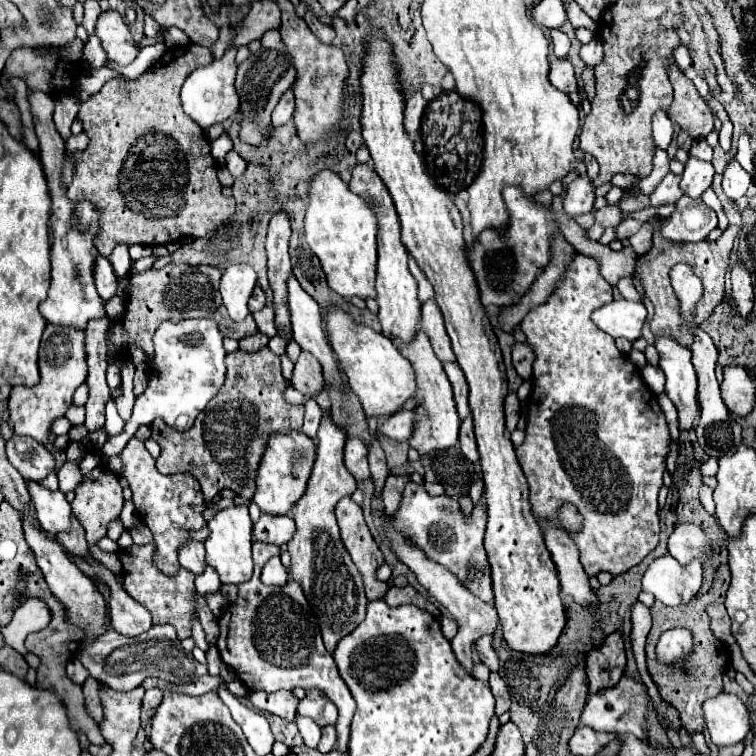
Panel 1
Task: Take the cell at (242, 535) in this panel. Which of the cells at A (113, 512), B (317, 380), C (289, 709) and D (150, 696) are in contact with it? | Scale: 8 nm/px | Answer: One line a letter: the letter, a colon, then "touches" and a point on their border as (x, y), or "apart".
A: apart
B: apart
C: apart
D: apart

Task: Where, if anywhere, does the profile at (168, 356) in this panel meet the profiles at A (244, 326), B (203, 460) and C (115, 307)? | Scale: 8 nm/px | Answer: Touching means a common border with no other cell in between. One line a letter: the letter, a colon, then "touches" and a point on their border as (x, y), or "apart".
A: touches (183, 319)
B: touches (204, 406)
C: apart

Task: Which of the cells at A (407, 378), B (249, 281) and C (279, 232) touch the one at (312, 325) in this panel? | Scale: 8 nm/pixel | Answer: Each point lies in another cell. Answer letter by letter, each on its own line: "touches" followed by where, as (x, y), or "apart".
A: touches (328, 339)
B: apart
C: touches (287, 303)

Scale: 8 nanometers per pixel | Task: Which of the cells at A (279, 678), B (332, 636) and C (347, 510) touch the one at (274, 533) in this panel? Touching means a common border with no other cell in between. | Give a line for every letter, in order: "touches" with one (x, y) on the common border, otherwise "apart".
A: touches (267, 542)
B: touches (295, 527)
C: apart

